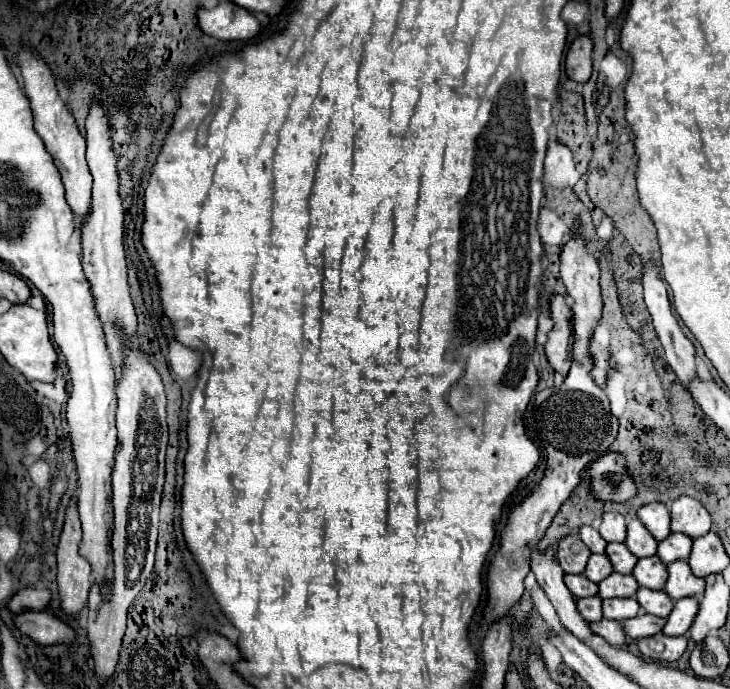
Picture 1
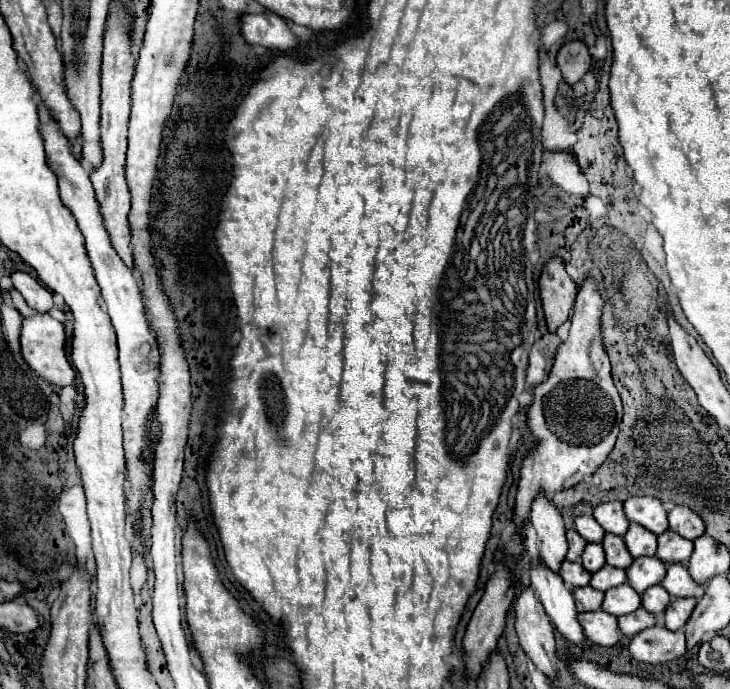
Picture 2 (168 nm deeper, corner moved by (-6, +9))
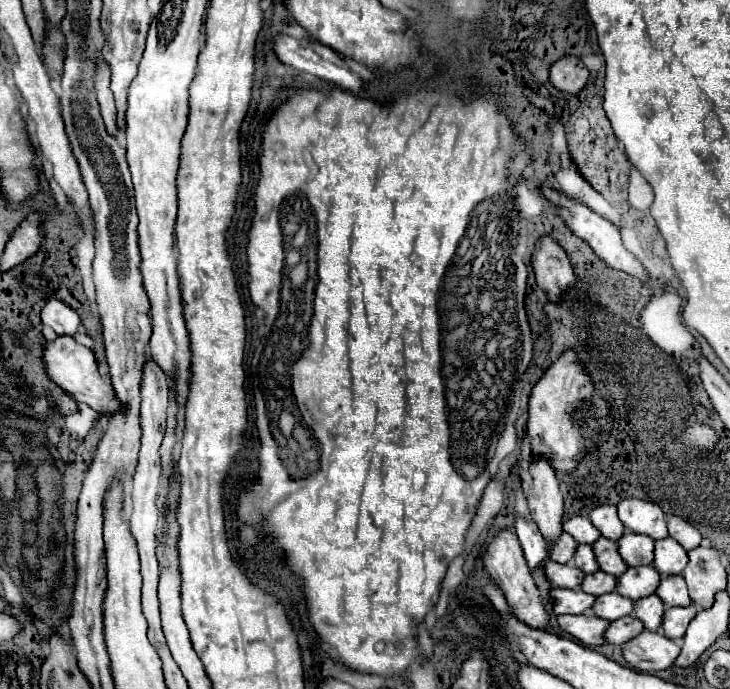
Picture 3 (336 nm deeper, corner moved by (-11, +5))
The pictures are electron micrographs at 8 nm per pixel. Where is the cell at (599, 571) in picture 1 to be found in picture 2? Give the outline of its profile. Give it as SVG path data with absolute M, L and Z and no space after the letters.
M588 544L584 554L582 554L582 566L588 570L588 572L598 572L604 564L606 564L606 558L604 558L604 550L600 544Z

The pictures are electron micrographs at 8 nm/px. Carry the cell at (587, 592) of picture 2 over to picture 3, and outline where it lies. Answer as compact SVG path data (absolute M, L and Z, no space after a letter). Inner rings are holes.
M551 588L549 596L553 598L553 612L555 614L583 614L595 602L595 598L591 594L585 594L583 590ZM585 602L587 602L587 608L585 608Z

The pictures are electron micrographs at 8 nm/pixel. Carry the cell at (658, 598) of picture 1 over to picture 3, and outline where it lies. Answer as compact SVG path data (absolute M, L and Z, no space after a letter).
M657 594L641 598L633 604L633 616L643 622L645 630L651 630L651 632L655 632L661 626L663 612L665 612L665 604L659 600Z

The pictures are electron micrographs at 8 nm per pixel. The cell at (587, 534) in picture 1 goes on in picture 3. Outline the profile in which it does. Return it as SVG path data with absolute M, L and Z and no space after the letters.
M575 516L575 518L565 520L563 530L567 534L571 534L575 538L575 542L579 542L579 544L591 544L601 536L599 530L591 524L591 520L583 518L583 516Z

